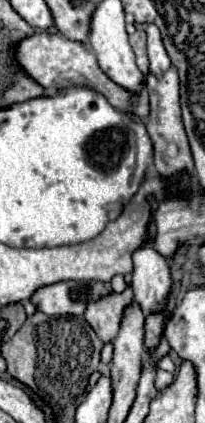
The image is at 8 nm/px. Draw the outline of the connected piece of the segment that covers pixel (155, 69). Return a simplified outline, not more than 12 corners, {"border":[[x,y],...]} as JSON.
{"border":[[147,25],[149,73],[161,77],[171,67],[161,33]]}

